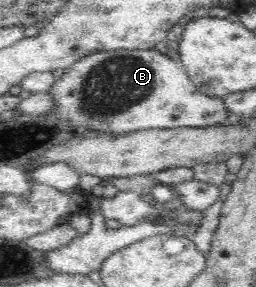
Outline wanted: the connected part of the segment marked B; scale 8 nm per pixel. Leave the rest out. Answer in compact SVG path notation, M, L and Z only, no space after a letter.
M157 48L134 50L108 50L91 54L75 62L52 87L51 94L57 96L57 109L53 114L70 118L74 127L90 127L94 132L130 133L145 129L188 128L211 129L230 128L225 99L210 98L192 84L187 68L180 58L173 60L166 52Z

